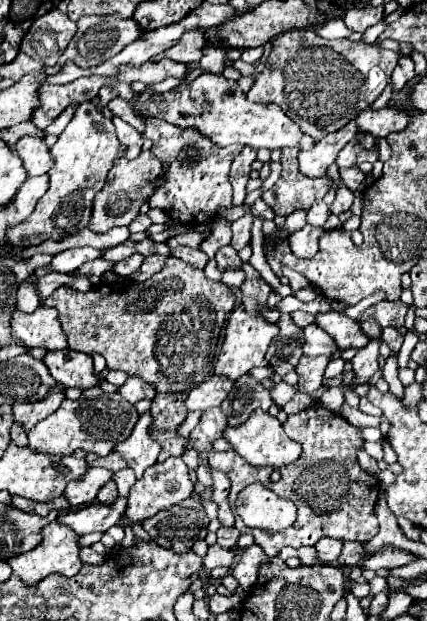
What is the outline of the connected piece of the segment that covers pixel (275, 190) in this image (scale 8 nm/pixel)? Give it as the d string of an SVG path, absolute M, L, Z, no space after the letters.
M282 149L282 175L276 185L264 191L262 199L276 211L276 215L290 215L296 209L310 207L316 199L322 199L330 189L328 177L310 179L299 171L297 160L299 149Z

